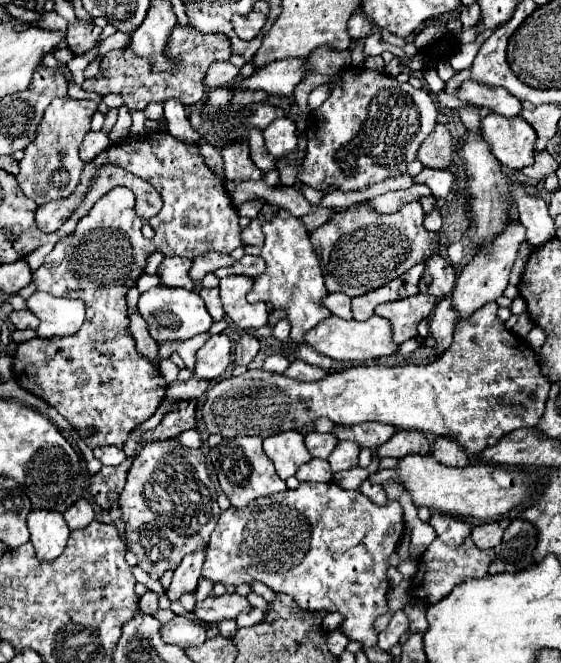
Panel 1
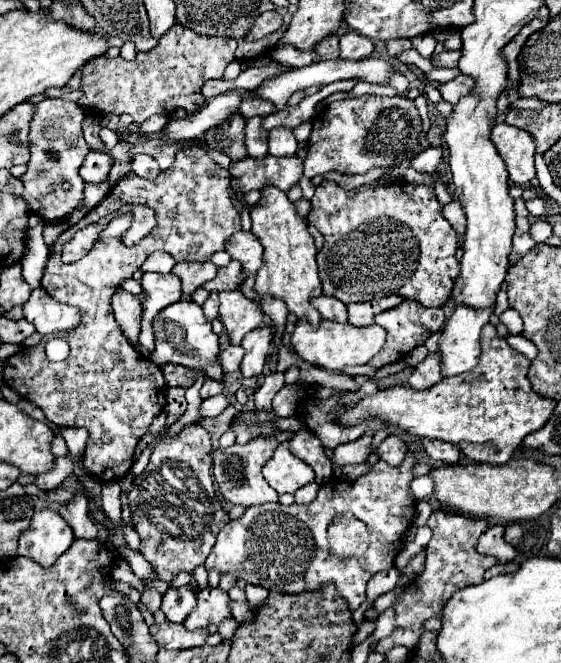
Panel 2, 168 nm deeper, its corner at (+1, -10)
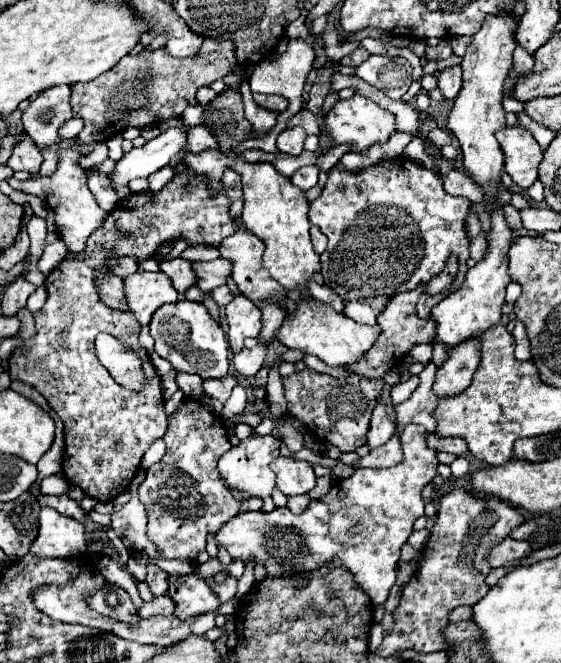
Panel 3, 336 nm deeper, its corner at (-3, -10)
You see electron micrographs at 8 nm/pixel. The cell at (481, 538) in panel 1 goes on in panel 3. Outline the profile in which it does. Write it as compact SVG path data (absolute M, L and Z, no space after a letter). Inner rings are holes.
M505 537L501 543L497 543L489 555L491 567L503 567L515 559L527 557L531 553L531 545L527 541L515 541L511 537Z

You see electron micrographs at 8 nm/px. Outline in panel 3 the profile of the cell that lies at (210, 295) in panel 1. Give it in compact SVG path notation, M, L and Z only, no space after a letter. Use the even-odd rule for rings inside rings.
M223 285L223 287L219 287L217 291L213 291L213 293L211 293L211 297L213 297L213 301L215 301L219 307L225 307L225 305L233 299L233 293L229 291L229 287L227 287L227 285Z

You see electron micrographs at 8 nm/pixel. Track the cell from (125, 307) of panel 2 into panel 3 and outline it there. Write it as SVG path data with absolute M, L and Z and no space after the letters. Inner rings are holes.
M99 273L97 275L97 289L101 299L113 307L113 309L121 309L121 311L129 311L129 303L125 303L125 287L123 287L123 279L119 279L117 275L109 275L109 273Z

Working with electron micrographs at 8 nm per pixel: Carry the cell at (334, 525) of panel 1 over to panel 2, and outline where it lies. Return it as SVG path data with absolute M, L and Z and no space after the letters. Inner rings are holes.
M407 453L401 465L391 467L385 461L377 461L369 473L357 481L331 479L319 487L317 497L309 505L281 505L265 503L249 507L239 519L229 521L217 535L217 543L205 561L207 569L217 569L219 573L229 571L235 577L243 577L247 583L261 585L273 591L285 591L293 595L295 591L315 591L321 583L333 583L337 591L347 599L351 611L365 603L365 589L369 579L393 567L395 555L403 549L403 533L409 529L415 517L415 497L411 495L411 473L417 465L417 457Z

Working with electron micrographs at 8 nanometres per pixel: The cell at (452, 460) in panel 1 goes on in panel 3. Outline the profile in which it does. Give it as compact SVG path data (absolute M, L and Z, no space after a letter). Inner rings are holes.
M443 437L443 439L435 439L435 451L465 455L467 453L467 443L459 437Z

